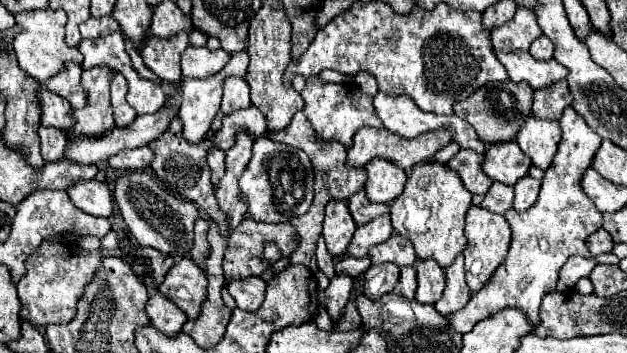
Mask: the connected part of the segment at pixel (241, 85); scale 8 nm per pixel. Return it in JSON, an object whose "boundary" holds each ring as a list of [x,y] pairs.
{"boundary":[[[225,78],[223,80],[223,102],[221,102],[221,112],[231,114],[241,108],[251,106],[249,102],[249,86],[245,78]]]}

